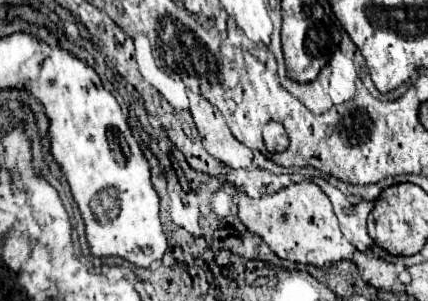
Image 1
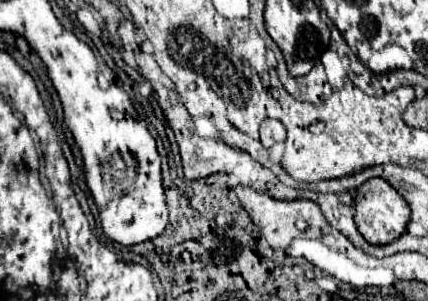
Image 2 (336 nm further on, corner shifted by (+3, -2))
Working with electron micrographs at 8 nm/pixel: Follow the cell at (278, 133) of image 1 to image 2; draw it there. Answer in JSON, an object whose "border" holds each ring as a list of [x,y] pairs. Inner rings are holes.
{"border":[[[265,119],[261,123],[261,143],[263,143],[263,147],[271,147],[279,141],[285,141],[285,127],[277,119]]]}

